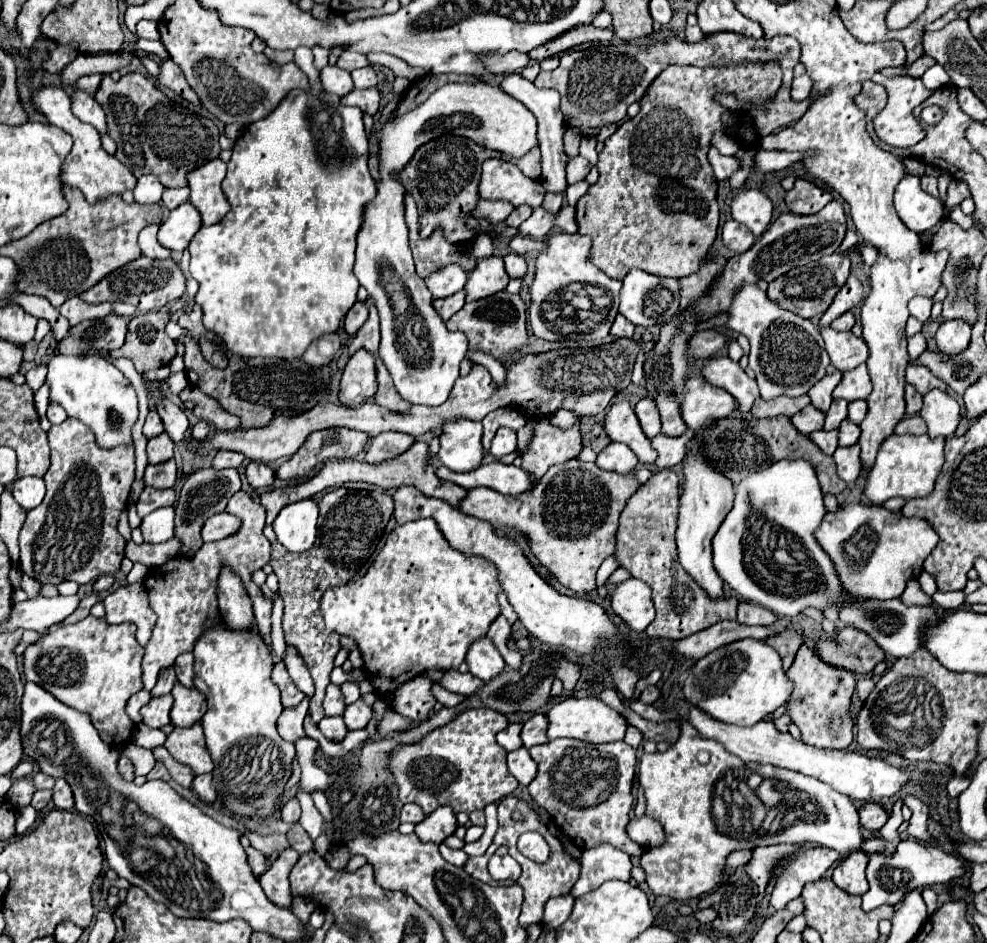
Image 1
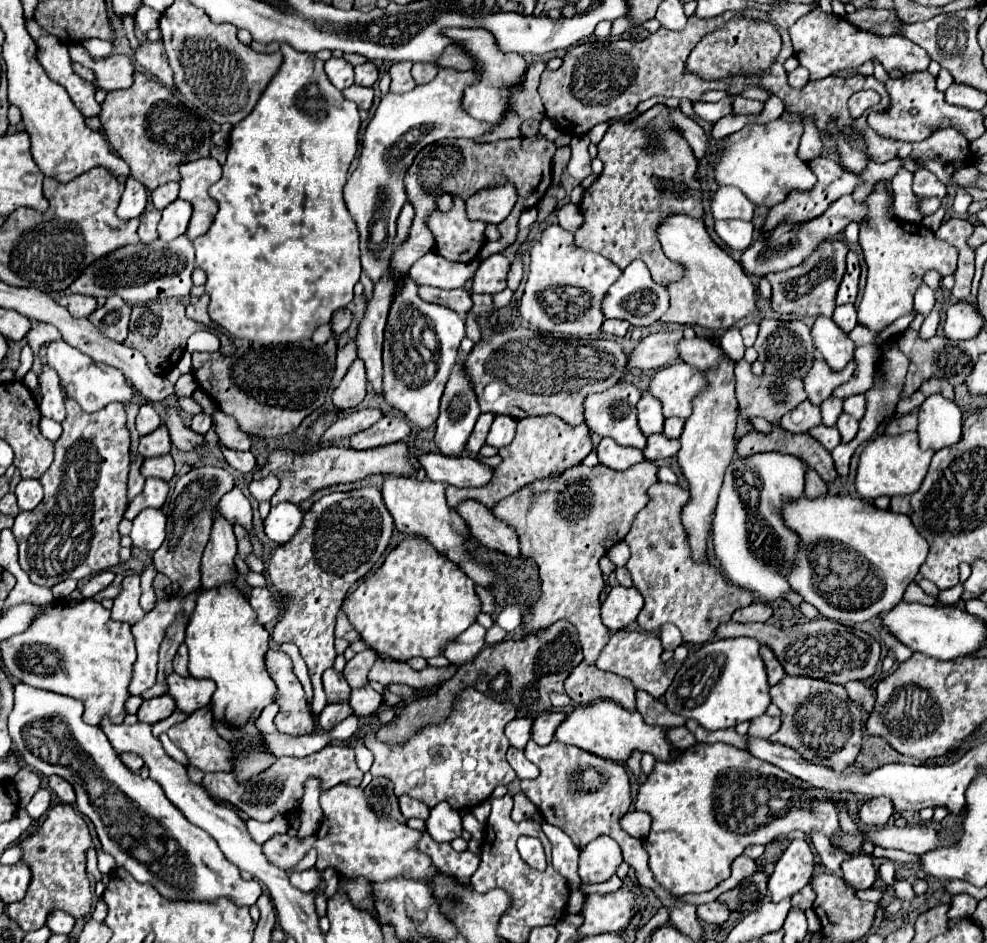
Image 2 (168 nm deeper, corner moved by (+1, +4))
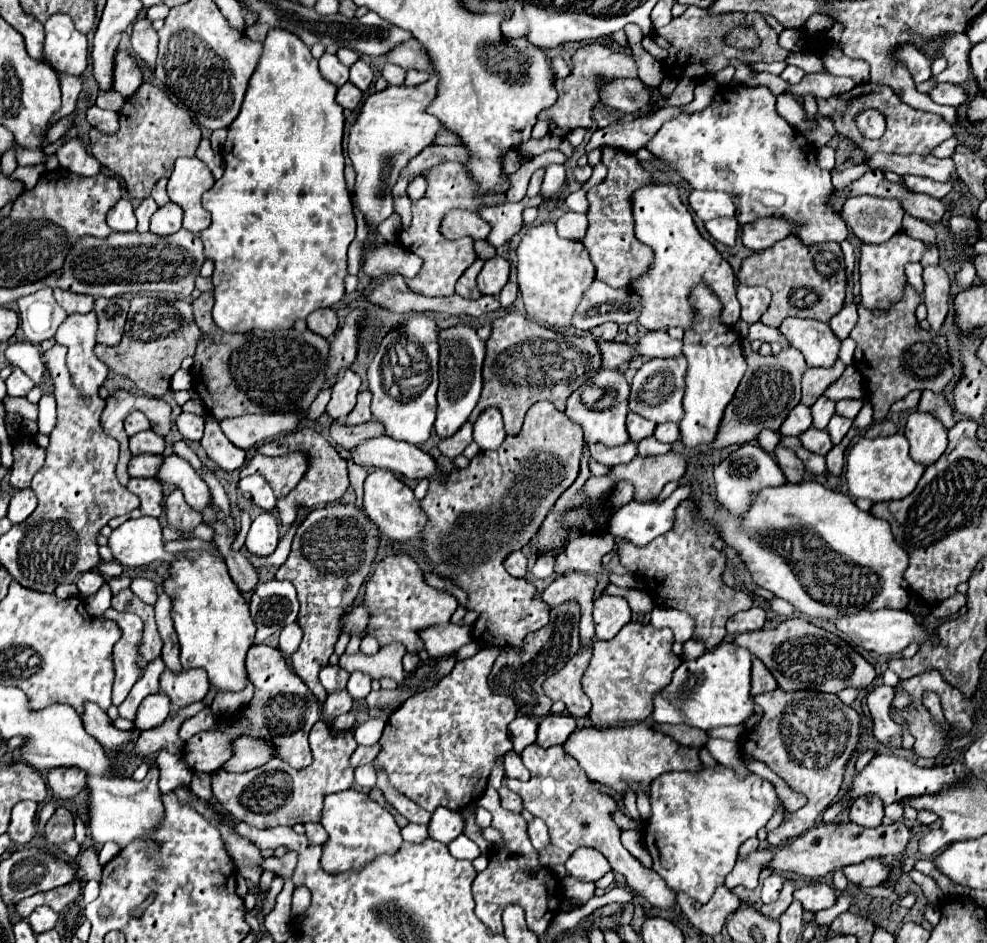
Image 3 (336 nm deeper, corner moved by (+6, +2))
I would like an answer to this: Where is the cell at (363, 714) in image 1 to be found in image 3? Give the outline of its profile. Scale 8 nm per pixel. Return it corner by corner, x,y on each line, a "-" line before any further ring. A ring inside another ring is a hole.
353,672
351,678
349,678
349,682
347,682
347,692
349,692
357,702
365,700
367,694
371,692
371,678
369,678
367,674
363,674
363,672

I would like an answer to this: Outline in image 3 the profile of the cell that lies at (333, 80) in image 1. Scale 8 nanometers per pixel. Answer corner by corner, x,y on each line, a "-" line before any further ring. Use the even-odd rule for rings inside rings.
323,54
319,58
319,72
321,72
321,76
325,80
335,84
337,88
341,88
349,80
349,68
343,66
339,62
339,58
333,56
333,54

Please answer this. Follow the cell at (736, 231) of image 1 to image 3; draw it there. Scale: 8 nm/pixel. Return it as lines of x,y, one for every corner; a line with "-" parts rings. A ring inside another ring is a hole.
715,218
705,222
707,232
721,244
733,248
737,244
737,236
739,236
739,222
735,218

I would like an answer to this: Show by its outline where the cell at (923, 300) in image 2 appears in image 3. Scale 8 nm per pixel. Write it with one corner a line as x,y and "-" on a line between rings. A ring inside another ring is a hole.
907,264
905,268
905,274
907,274
907,282
921,294
923,292
923,278
921,278
921,264

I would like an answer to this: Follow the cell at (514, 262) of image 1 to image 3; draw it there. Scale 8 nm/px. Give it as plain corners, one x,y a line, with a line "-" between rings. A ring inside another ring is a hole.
509,280
509,282
503,286
501,294
499,294
499,302
501,302
503,308
509,308
509,306
515,302
515,298
517,298
517,282

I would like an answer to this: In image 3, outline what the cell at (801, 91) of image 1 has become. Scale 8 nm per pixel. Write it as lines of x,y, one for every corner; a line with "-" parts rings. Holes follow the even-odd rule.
787,66
787,68
783,70
783,74
781,74
781,78
783,78
785,82
789,82
789,84
799,84
803,76
805,76
805,72
803,72
801,68
797,68
797,66

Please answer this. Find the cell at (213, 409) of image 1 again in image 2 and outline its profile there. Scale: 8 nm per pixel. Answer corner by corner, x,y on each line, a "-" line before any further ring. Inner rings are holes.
192,373
181,375
174,385
177,397
189,397
198,388
198,383

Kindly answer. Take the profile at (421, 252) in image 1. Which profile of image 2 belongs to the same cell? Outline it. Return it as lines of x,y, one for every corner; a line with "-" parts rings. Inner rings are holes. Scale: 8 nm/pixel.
406,202
400,210
400,216
396,220
396,236
394,236
394,244
402,244
402,240
406,240
406,232
410,228
410,214
414,214
414,208
410,202

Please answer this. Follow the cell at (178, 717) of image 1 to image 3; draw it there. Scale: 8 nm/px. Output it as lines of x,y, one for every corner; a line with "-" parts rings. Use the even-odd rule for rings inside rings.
165,670
161,674
161,692
171,698
171,704
177,708
189,706
193,702
201,702
209,692
209,680
205,670
183,670
173,674

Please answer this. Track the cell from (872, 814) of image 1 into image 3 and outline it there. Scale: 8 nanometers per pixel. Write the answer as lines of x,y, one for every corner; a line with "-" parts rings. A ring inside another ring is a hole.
873,794
859,796
851,806
851,822
859,826
879,826
883,820
883,802

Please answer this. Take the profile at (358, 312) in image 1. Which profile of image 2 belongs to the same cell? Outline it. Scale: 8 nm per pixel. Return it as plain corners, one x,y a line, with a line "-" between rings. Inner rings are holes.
348,308
338,310
338,312
332,316
332,332
334,332
334,334
342,334
342,332
350,326
350,322
352,322
350,310
348,310

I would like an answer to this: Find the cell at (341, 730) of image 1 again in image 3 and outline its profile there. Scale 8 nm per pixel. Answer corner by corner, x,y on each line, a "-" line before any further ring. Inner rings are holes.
339,690
339,692
333,692
327,696
325,704
321,706
321,714
325,720
331,720
331,718
337,718
341,714
347,714
353,710
353,698
349,696
347,690

